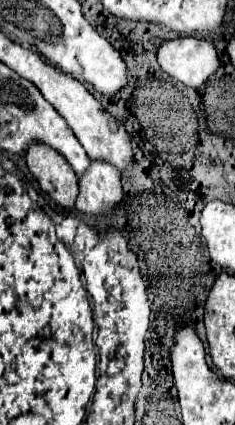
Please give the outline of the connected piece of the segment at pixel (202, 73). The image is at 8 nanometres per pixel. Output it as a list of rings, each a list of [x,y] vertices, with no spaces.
[[[195,36],[163,40],[157,62],[169,76],[191,88],[199,88],[219,68],[215,46]]]

